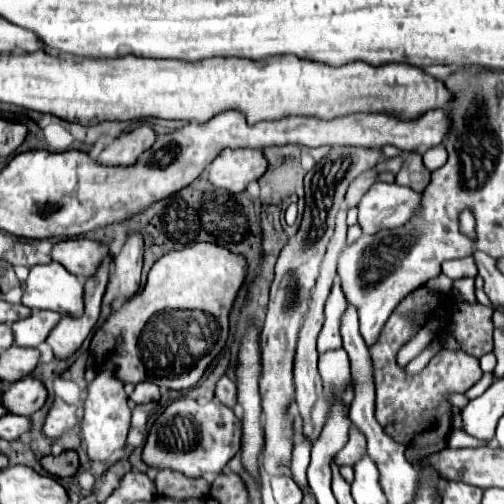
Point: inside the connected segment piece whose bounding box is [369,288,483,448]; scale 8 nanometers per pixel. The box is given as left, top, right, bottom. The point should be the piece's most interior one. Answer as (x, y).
(414, 409)

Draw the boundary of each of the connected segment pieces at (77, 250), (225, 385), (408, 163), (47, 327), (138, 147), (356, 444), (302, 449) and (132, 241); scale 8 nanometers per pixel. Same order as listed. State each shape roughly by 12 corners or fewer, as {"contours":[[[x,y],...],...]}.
{"contours":[[[91,238],[55,244],[51,258],[85,282],[111,248]],[[227,376],[215,386],[215,398],[237,406],[237,386]],[[419,152],[407,154],[395,184],[423,192],[431,172]],[[33,310],[11,324],[17,346],[39,346],[61,314]],[[151,126],[115,138],[97,158],[107,166],[133,164],[155,142]],[[351,426],[351,436],[335,456],[341,466],[355,466],[367,454],[365,436]],[[297,442],[291,460],[293,480],[307,488],[311,444]],[[141,234],[115,256],[103,302],[133,298],[143,266]]]}

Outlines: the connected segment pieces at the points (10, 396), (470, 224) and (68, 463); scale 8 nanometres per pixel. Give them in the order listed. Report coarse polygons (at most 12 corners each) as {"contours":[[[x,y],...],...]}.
{"contours":[[[35,378],[9,384],[3,406],[23,416],[41,410],[47,388]],[[465,210],[459,218],[461,232],[473,238],[473,214]],[[73,450],[41,458],[41,466],[59,478],[75,476],[79,456]]]}

